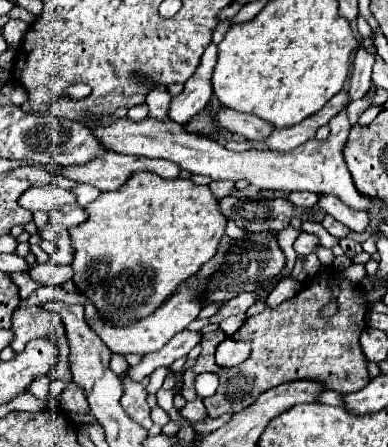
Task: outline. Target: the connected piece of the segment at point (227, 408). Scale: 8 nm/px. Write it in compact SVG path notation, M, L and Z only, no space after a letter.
M325 269L293 299L281 303L275 309L265 309L263 313L249 317L233 335L233 339L251 341L251 355L249 359L231 369L219 367L215 363L215 349L221 341L225 341L225 333L217 329L213 333L203 335L203 349L197 357L197 363L191 369L185 369L183 373L181 395L185 397L185 401L197 399L193 383L199 373L215 373L219 377L219 389L215 391L215 395L203 399L211 419L221 417L223 413L239 413L251 403L255 403L255 399L267 389L289 381L315 381L325 385L325 389L343 395L363 389L363 385L367 385L369 381L369 373L367 359L363 357L363 351L359 347L359 335L367 325L367 305L361 297L361 291L353 283L339 281L341 293L337 297L337 313L333 315L333 319L323 319L321 309L331 303L331 283L333 277Z

